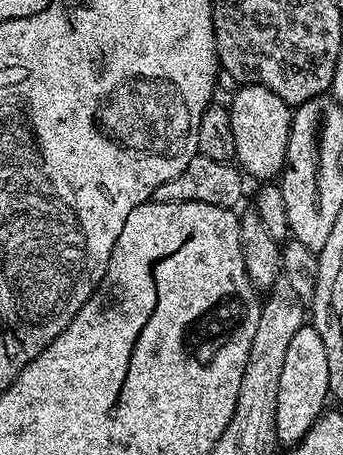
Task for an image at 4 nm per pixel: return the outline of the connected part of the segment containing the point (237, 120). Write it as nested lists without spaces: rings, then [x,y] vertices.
[[[247,83],[234,91],[228,110],[232,121],[234,157],[237,166],[249,178],[251,175],[252,178],[258,179],[257,181],[270,181],[281,176],[288,153],[288,137],[292,118],[291,104],[276,97],[272,89],[262,87],[258,83]]]

